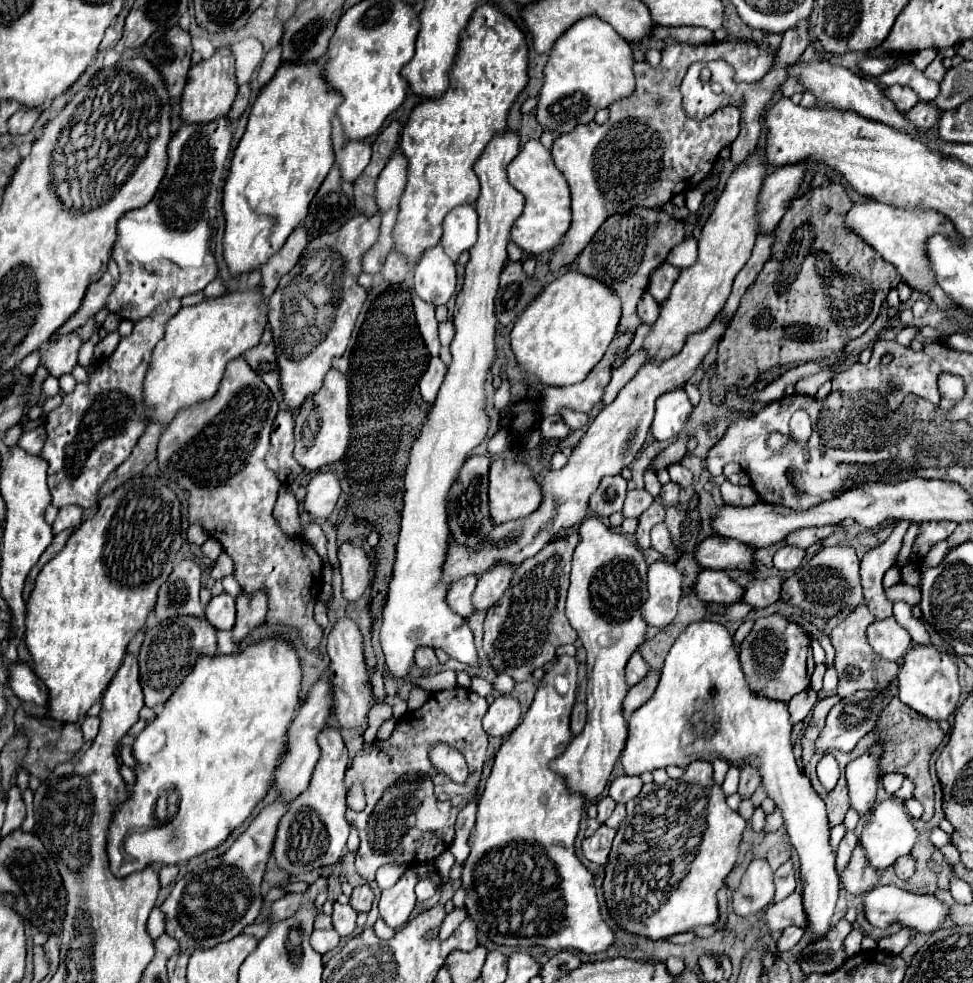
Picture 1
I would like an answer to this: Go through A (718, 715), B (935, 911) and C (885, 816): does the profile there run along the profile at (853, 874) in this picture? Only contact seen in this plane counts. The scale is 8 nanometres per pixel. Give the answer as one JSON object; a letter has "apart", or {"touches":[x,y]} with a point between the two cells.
{"A":{"touches":[840,881]},"B":{"touches":[870,889]},"C":{"touches":[866,859]}}

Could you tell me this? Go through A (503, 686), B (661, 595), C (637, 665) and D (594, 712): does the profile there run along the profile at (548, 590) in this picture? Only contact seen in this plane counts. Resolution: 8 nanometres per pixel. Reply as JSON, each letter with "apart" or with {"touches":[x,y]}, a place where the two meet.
{"A":{"touches":[509,675]},"B":"apart","C":"apart","D":{"touches":[569,584]}}

